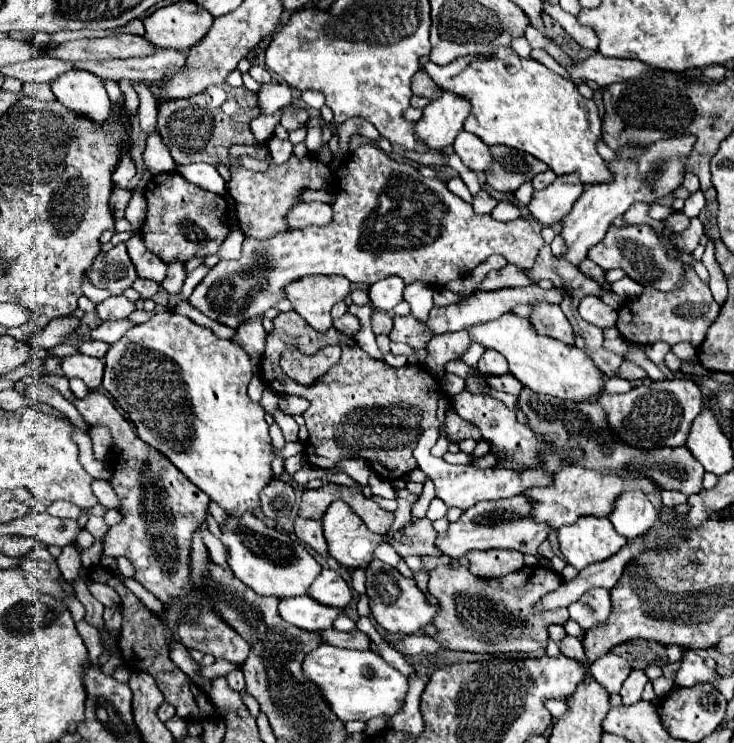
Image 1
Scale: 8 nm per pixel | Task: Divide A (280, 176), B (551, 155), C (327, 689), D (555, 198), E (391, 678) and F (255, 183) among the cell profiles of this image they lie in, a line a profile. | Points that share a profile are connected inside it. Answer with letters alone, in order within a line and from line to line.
A F
B
C E
D

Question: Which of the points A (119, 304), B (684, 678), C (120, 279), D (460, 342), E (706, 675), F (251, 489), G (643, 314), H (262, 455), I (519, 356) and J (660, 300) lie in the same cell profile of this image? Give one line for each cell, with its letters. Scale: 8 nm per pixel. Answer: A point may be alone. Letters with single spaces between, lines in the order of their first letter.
A
B E
C
D
F H
G J
I

